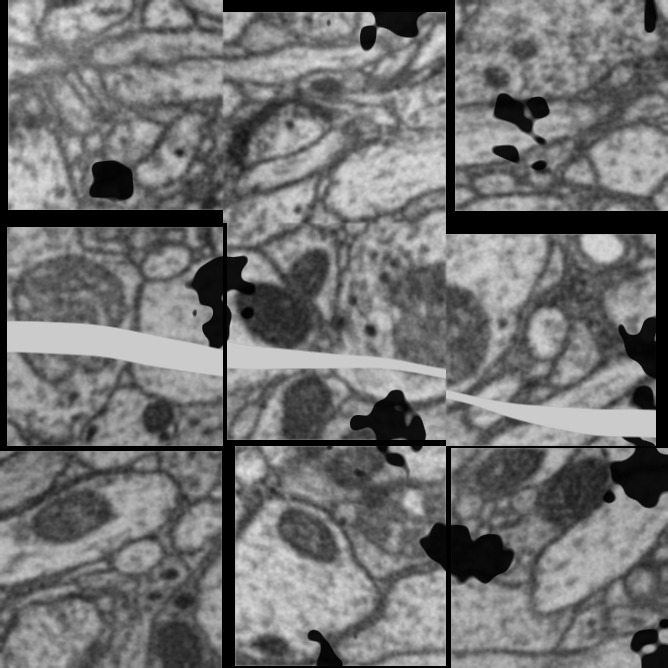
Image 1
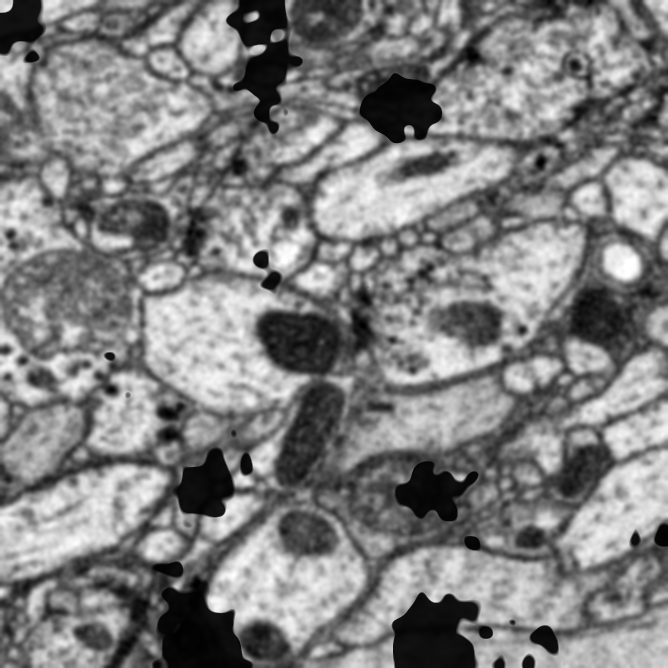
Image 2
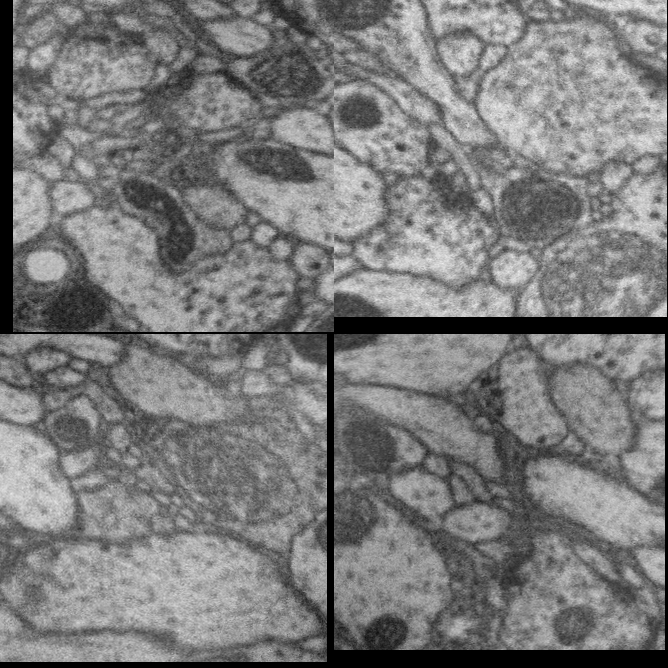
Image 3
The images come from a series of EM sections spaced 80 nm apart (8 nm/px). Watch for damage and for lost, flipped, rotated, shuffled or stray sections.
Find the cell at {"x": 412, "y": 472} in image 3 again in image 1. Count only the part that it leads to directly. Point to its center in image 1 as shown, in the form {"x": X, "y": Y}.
{"x": 205, "y": 520}

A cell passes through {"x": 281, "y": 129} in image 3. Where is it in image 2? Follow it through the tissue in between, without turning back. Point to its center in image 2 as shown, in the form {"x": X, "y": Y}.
{"x": 356, "y": 139}

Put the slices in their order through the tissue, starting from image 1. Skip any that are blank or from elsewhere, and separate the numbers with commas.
1, 2, 3

